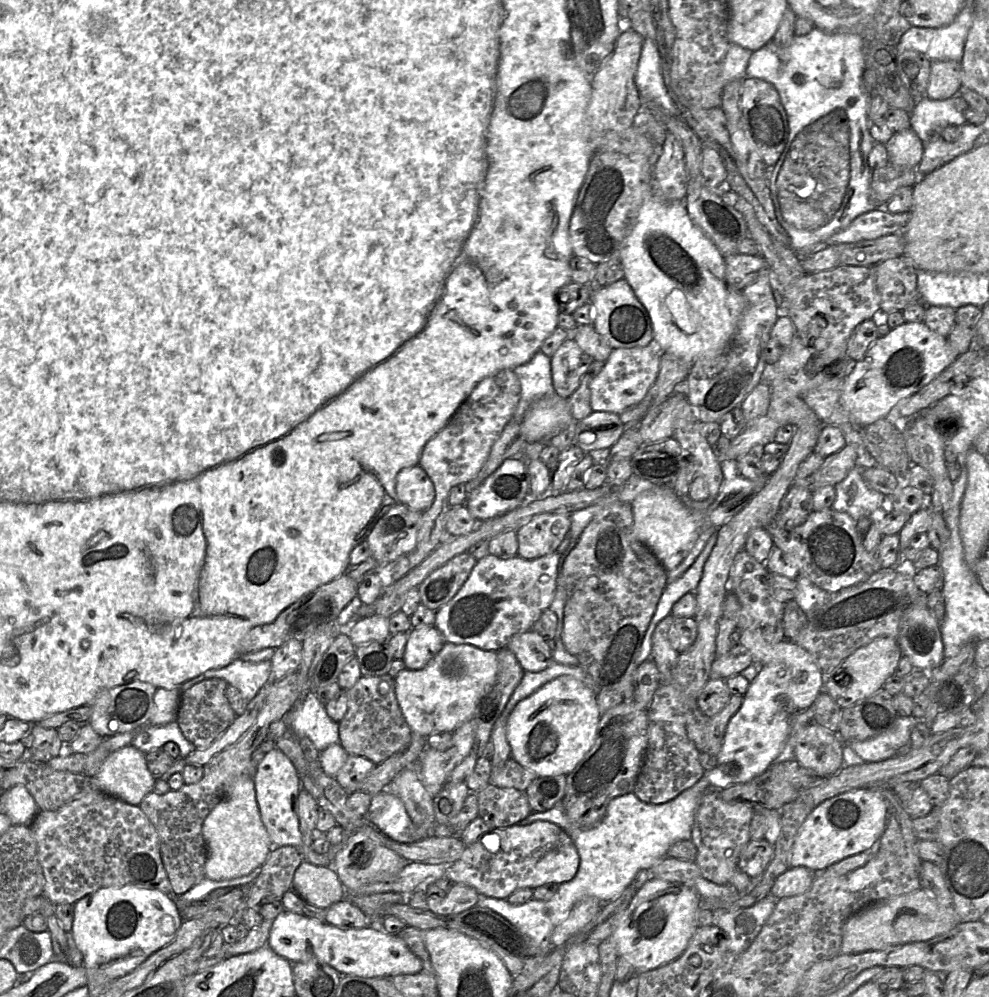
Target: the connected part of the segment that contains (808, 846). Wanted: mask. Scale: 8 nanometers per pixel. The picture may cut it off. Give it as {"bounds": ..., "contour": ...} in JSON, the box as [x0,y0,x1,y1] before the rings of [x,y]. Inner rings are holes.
{"bounds":[789,788,887,871],"contour":[[[871,788],[842,792],[816,806],[801,825],[789,855],[790,868],[823,871],[830,865],[871,848],[886,828],[887,805]]]}

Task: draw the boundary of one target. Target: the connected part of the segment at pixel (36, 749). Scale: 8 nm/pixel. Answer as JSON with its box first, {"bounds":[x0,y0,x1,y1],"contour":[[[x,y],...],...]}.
{"bounds":[29,724,65,763],"contour":[[[32,724],[31,733],[33,742],[29,751],[29,759],[48,763],[53,758],[61,756],[65,751],[65,744],[61,741],[58,731],[53,728],[44,728],[39,724]]]}

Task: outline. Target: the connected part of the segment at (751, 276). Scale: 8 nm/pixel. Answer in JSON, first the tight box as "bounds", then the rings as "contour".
{"bounds":[725,254,768,291],"contour":[[[732,254],[725,257],[725,279],[727,285],[736,291],[743,289],[756,281],[761,271],[768,268],[767,262],[761,256]]]}

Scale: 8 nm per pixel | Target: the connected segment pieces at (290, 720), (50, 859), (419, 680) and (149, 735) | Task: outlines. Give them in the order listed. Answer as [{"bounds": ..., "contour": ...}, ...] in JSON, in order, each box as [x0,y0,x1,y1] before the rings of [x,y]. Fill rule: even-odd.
[{"bounds":[284,691,339,751],"contour":[[[314,691],[306,693],[284,718],[297,738],[309,738],[319,751],[339,743],[339,723],[332,720]]]},{"bounds":[29,792,172,904],"contour":[[[105,792],[90,793],[57,810],[39,811],[29,826],[38,845],[39,861],[45,879],[43,894],[54,904],[74,904],[106,887],[137,885],[172,895],[164,868],[157,831],[139,805],[128,804]]]},{"bounds":[394,642,497,738],"contour":[[[445,642],[423,669],[406,668],[394,678],[395,693],[413,734],[427,738],[442,731],[453,732],[470,721],[482,698],[495,684],[497,673],[497,652],[470,644]]]},{"bounds":[131,720,196,758],"contour":[[[177,720],[162,726],[146,725],[136,732],[131,746],[147,754],[162,748],[168,742],[178,745],[182,758],[196,750],[196,747],[182,734]]]}]

